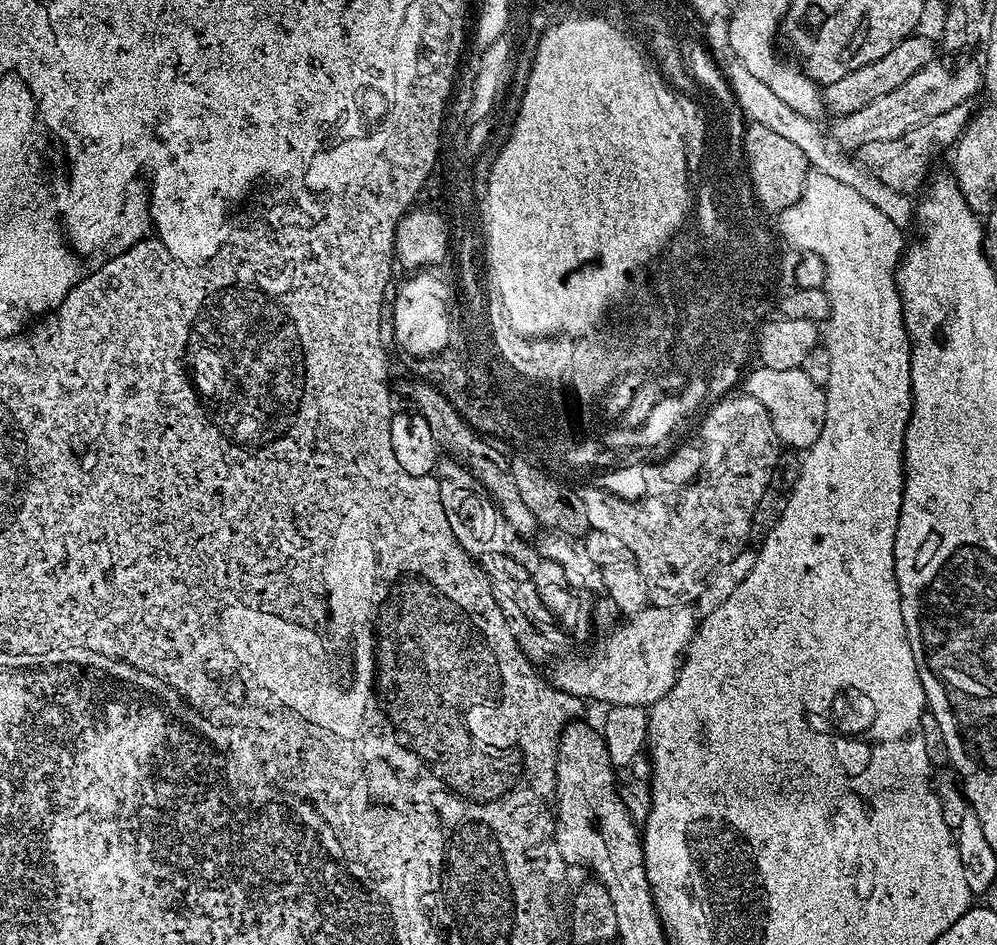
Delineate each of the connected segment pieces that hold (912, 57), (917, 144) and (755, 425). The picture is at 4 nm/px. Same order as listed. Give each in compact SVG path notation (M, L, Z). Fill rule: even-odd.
M921 34L907 36L890 54L882 54L878 62L870 62L854 70L854 74L846 74L846 78L838 78L838 82L830 82L823 85L822 95L824 97L825 109L833 117L854 114L854 110L862 110L862 106L870 106L874 98L882 98L890 94L890 90L898 90L906 82L906 78L914 78L918 70L922 70L927 64L933 63L932 44Z
M971 103L959 104L954 106L954 110L946 110L946 114L938 114L938 118L930 118L925 124L906 130L906 134L898 134L898 138L869 142L867 146L859 148L858 160L874 178L878 178L883 185L890 186L890 190L898 190L905 194L915 193L915 188L920 183L921 185L925 183L924 178L928 174L932 159L943 148L951 149L964 133L965 126L974 115L972 107Z
M729 394L718 399L704 416L700 429L692 441L681 443L680 460L668 464L664 472L680 472L680 492L672 492L672 484L664 484L660 500L636 496L632 500L620 500L616 492L592 492L584 496L586 514L592 528L605 531L618 538L623 547L632 551L631 559L648 587L648 599L658 608L683 608L699 601L705 584L712 579L712 573L722 564L729 564L737 554L745 551L747 540L752 536L752 519L758 506L758 498L773 483L772 471L776 468L776 455L782 452L766 414L766 406L758 398L746 394Z

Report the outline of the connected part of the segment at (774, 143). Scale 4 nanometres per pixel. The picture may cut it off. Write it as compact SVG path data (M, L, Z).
M749 123L743 134L743 159L746 161L746 176L751 183L752 194L765 213L782 213L800 200L810 165L805 154L789 139L777 135L769 127Z

